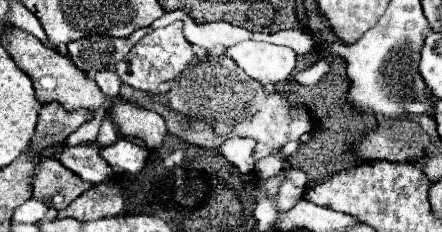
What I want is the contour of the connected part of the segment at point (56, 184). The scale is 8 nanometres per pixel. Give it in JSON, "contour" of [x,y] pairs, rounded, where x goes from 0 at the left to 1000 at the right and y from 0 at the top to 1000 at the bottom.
{"contour":[[[97,681],[75,759],[75,845],[111,871],[111,888],[129,905],[152,897],[174,845],[183,845],[201,810],[206,793],[192,793],[129,681]]]}

